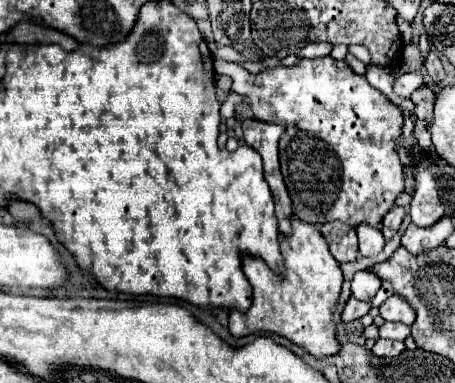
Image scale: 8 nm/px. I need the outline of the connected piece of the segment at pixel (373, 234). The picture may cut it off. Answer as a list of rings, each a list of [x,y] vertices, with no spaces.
[[[359,224],[357,234],[359,234],[359,254],[361,256],[377,256],[383,250],[385,238],[379,228],[373,228],[369,224]]]

